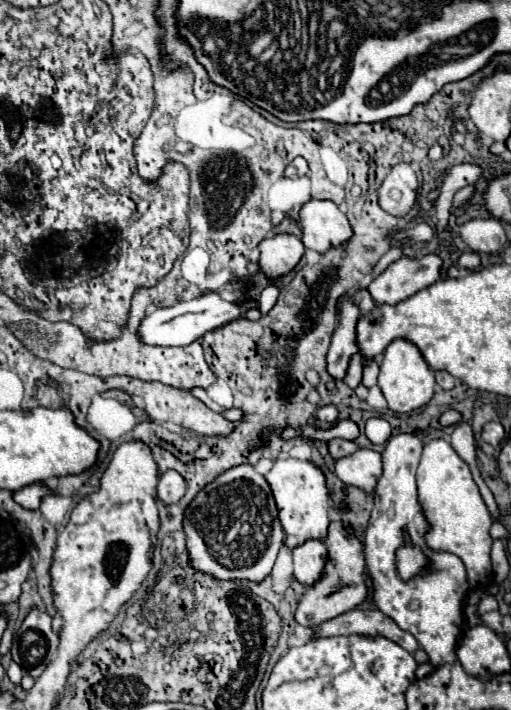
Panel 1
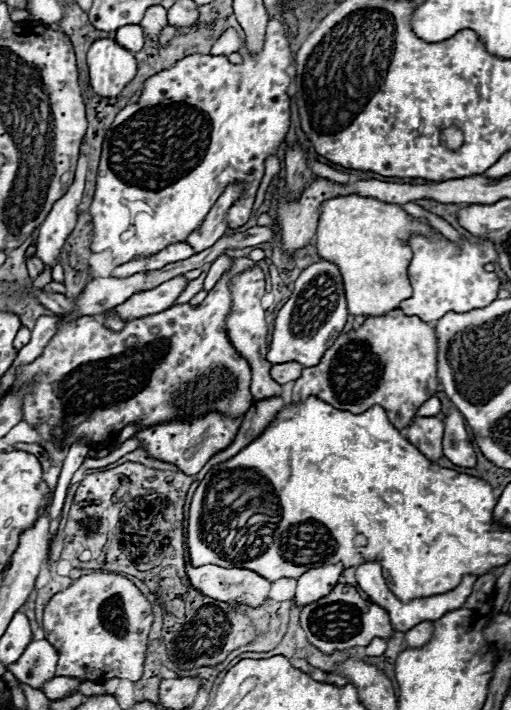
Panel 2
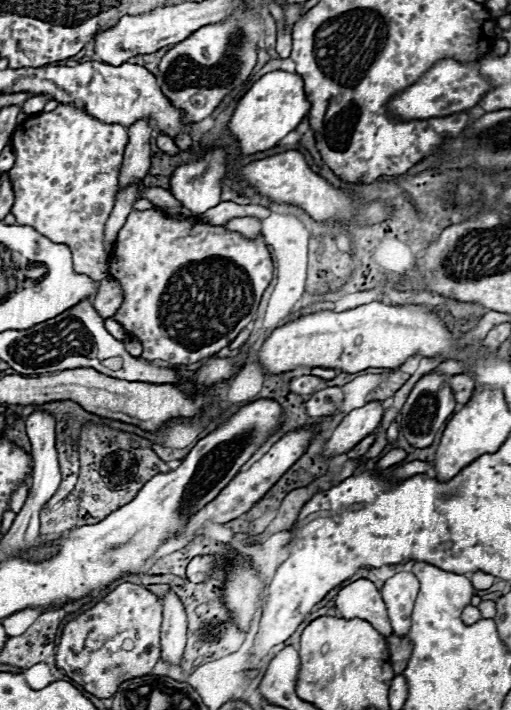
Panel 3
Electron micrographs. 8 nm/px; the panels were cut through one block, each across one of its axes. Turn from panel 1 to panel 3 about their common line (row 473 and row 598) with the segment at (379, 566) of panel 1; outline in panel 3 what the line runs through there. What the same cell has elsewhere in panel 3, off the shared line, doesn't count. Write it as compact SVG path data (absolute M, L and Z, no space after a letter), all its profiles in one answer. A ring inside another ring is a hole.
M398 572L382 586L382 598L388 608L388 616L396 636L406 636L410 628L410 616L414 600L418 596L418 580L412 572Z

